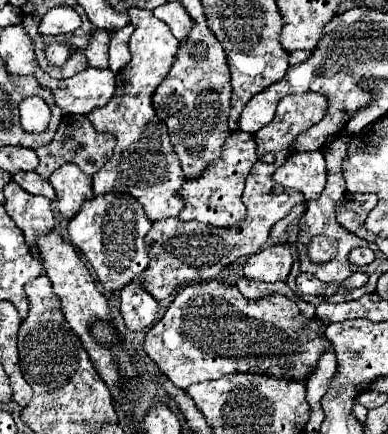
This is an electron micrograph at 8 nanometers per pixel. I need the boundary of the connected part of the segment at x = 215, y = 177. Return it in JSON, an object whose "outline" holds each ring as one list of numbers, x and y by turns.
{"outline":[[242,130,230,132,222,144,222,156,210,162,210,166,206,166,206,170,200,176,184,180,182,188,178,190,178,196,184,200,180,218,198,220,210,226,236,226,238,222,242,222,242,218,246,216,246,206,242,204,240,198,246,176,250,174,250,168,254,166,256,160,258,158,254,138]]}

